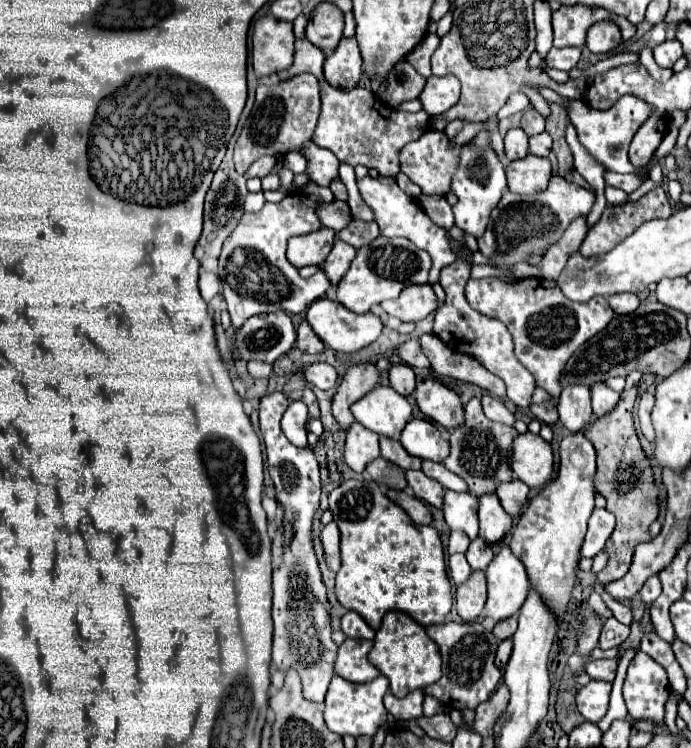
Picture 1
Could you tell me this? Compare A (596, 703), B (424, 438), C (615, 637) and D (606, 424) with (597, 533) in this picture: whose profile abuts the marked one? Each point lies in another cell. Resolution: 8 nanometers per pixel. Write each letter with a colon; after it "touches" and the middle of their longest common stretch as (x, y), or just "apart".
A: apart
B: apart
C: apart
D: touches (614, 526)

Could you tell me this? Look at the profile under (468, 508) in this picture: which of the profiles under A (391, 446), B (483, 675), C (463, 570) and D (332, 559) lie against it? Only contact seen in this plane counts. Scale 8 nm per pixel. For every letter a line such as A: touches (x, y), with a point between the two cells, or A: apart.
A: apart
B: apart
C: apart
D: apart

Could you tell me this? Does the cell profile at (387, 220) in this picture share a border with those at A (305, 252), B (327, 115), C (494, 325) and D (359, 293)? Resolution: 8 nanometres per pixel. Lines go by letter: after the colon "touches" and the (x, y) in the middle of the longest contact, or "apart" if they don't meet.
A: apart
B: touches (387, 176)
C: touches (443, 267)
D: touches (415, 246)

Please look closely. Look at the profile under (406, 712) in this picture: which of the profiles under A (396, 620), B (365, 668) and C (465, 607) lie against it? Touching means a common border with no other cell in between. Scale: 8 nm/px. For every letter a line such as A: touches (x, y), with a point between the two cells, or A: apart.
A: touches (406, 694)
B: apart
C: apart

